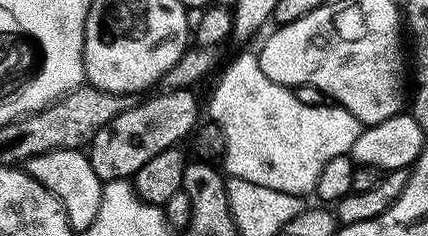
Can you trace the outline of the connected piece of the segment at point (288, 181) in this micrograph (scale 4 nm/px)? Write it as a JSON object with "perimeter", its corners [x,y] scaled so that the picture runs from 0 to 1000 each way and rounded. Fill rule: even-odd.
{"perimeter":[[[593,212],[563,220],[526,284],[509,305],[512,339],[493,386],[488,504],[509,521],[526,564],[526,648],[516,691],[530,703],[528,737],[544,758],[591,767],[591,784],[619,784],[619,801],[657,801],[657,818],[715,831],[734,814],[741,733],[750,733],[759,682],[818,648],[834,581],[848,559],[850,525],[825,496],[825,479],[790,445],[703,445],[682,373],[629,343],[629,326],[610,309],[605,242]]]}

